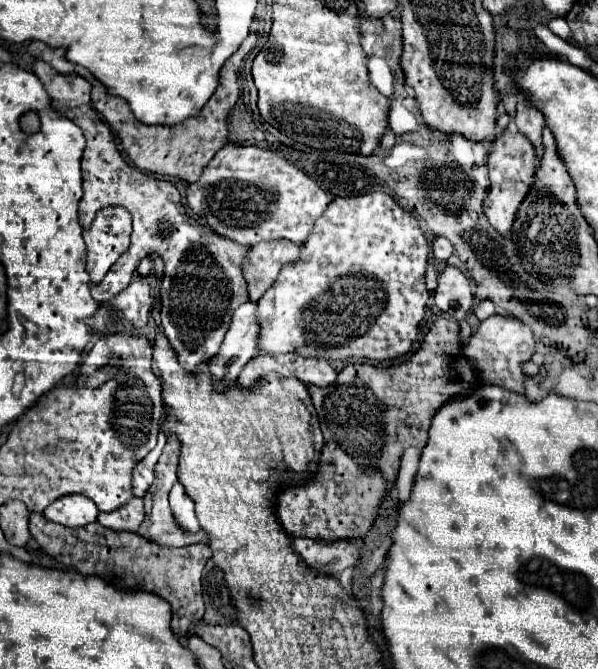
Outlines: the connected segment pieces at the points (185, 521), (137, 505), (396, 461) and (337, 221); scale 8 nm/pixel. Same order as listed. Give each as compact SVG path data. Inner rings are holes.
M176 482L170 490L170 508L174 512L176 522L186 530L186 532L198 532L200 524L194 514L194 500L186 494L180 482Z
M132 498L126 506L122 506L116 512L102 512L98 516L98 522L106 528L112 528L116 532L136 532L144 520L146 512L144 512L144 504L140 498Z
M444 318L432 324L422 346L412 354L408 362L392 364L388 368L364 364L364 380L362 368L356 366L356 380L352 378L348 384L332 384L326 388L310 384L308 392L320 418L320 426L324 432L324 448L320 468L314 480L306 480L304 486L288 488L278 496L276 514L284 530L294 538L318 538L324 542L366 536L380 514L378 508L382 500L386 498L390 486L400 472L400 460L404 450L410 446L424 448L432 416L452 398L470 396L478 388L478 384L478 370L474 362L470 362L470 358L464 354L464 346L460 342L460 324Z
M378 190L364 196L336 198L314 222L296 264L286 264L272 288L258 300L258 356L294 352L328 362L350 362L356 358L384 362L404 356L412 350L426 312L428 288L424 274L428 252L430 248L418 220L402 210L386 192Z

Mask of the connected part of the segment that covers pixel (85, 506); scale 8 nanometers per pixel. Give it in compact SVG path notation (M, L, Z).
M80 494L62 496L44 510L44 516L56 524L64 524L68 528L80 528L90 522L96 522L98 508L96 504Z

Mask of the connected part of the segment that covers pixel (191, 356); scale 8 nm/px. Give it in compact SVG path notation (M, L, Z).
M74 72L70 74L70 120L80 126L86 136L86 150L82 156L84 196L80 200L82 228L88 228L94 214L104 206L124 206L134 218L132 244L128 252L124 252L108 270L102 284L94 288L90 284L90 292L98 304L112 300L118 292L122 292L122 288L126 288L126 284L130 284L138 262L144 256L158 252L164 260L164 276L160 284L164 336L178 354L182 368L196 374L198 366L208 362L220 350L234 310L248 300L246 280L242 276L246 248L198 224L188 206L182 204L174 184L156 180L124 162L110 128L90 104L90 82Z

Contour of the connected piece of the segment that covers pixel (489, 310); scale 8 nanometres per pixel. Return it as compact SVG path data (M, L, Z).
M490 300L480 302L480 304L476 306L476 310L474 310L474 316L476 316L478 320L486 320L486 318L490 318L490 316L494 316L494 314L496 314L496 308L494 308L494 304L492 304Z

